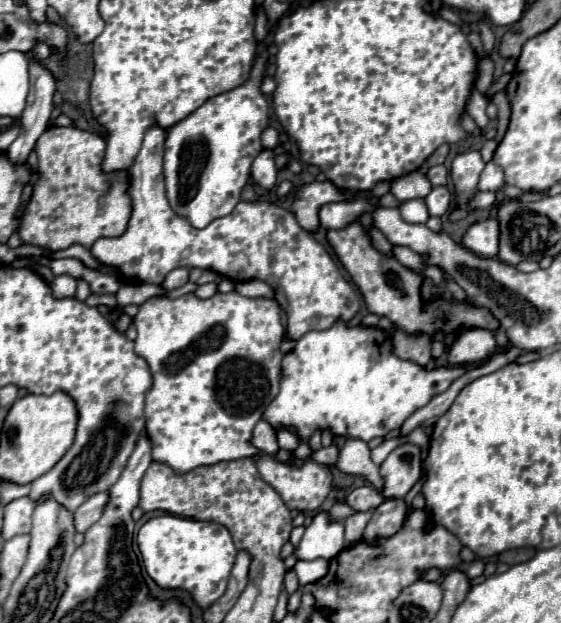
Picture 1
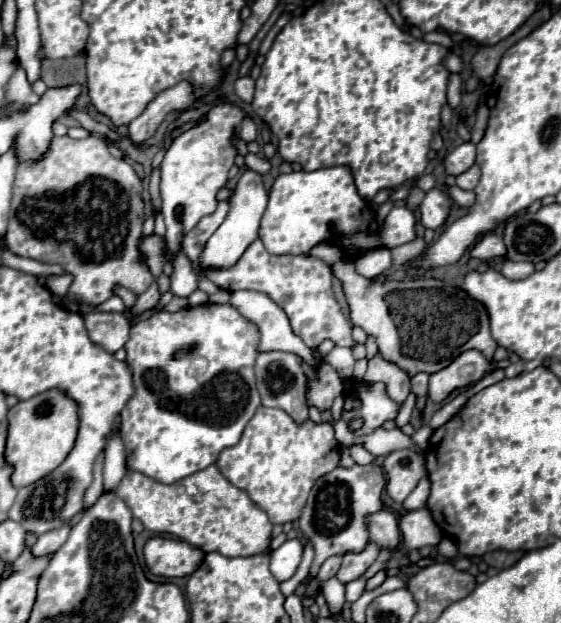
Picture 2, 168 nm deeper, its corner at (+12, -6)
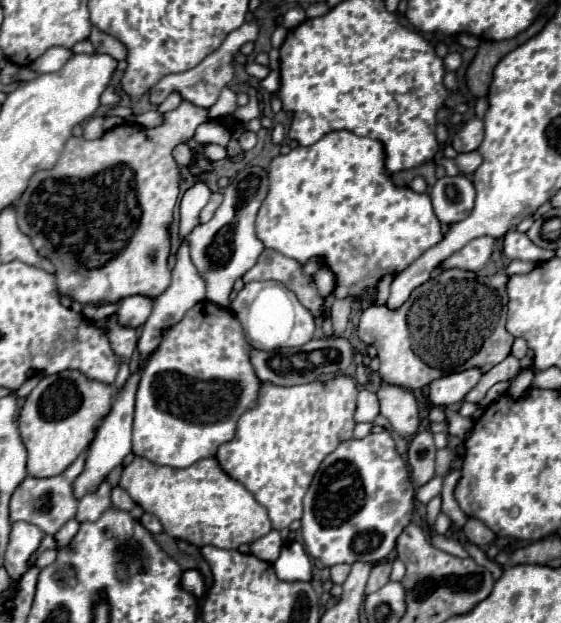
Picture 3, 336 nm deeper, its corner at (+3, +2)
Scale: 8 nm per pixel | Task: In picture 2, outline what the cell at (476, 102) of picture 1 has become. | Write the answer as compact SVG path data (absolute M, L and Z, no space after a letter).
M450 74L450 82L448 82L448 104L452 108L460 106L460 98L462 98L462 80L458 74Z

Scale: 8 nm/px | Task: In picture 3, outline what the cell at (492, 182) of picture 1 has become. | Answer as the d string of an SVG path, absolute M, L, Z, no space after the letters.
M467 152L467 154L459 154L455 158L455 164L457 164L459 172L465 174L465 176L471 176L481 166L481 162L483 162L483 158L481 158L479 152Z

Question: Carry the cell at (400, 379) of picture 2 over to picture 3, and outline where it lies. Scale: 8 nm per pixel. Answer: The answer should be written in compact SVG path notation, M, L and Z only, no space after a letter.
M383 382L375 392L381 406L381 416L387 418L393 430L405 440L411 440L419 428L419 406L411 390Z

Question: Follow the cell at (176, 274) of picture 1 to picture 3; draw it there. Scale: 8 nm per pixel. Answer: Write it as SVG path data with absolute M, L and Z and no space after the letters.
M129 296L121 302L119 310L117 310L117 316L119 316L119 322L125 324L125 326L131 326L131 328L137 328L139 324L143 324L151 310L155 306L155 298L151 296Z

